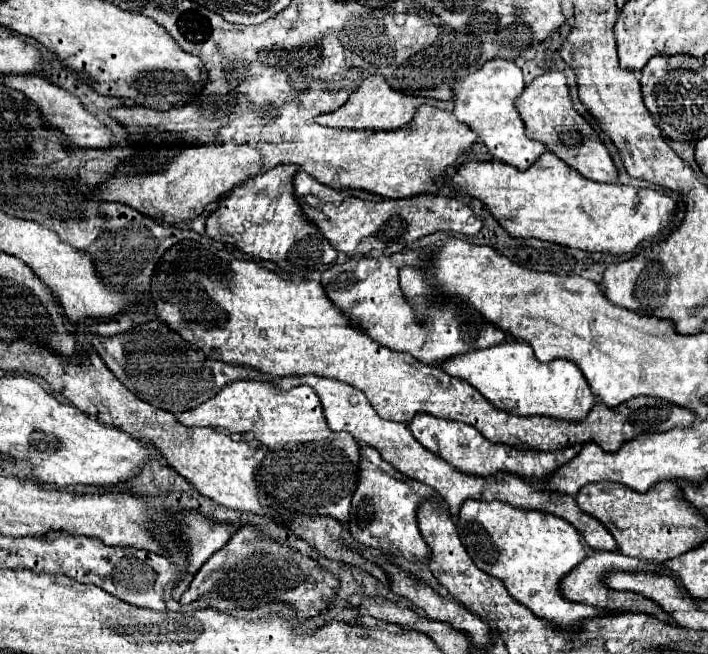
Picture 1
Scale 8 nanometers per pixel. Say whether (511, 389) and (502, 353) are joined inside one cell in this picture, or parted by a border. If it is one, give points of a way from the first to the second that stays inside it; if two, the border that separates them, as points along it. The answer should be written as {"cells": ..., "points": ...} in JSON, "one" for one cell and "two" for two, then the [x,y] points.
{"cells":"one","points":[[512,371]]}

